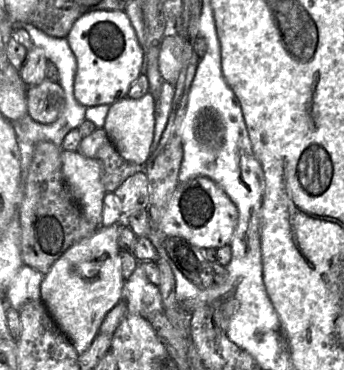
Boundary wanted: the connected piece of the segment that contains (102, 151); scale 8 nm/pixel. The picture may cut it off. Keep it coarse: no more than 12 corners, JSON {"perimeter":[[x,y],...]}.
{"perimeter":[[104,128],[78,151],[100,162],[101,182],[114,192],[144,170],[119,154]]}

